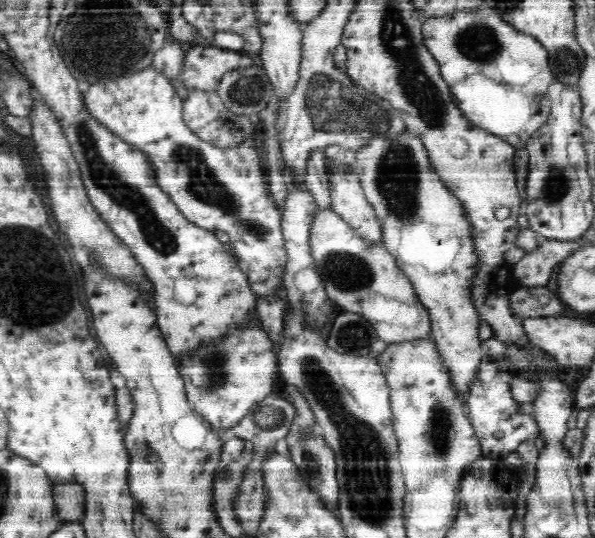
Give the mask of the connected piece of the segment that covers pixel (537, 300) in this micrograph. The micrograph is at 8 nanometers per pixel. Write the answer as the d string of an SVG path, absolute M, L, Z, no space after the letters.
M550 285L521 287L507 297L510 312L517 317L549 316L570 314L571 311L560 300Z

